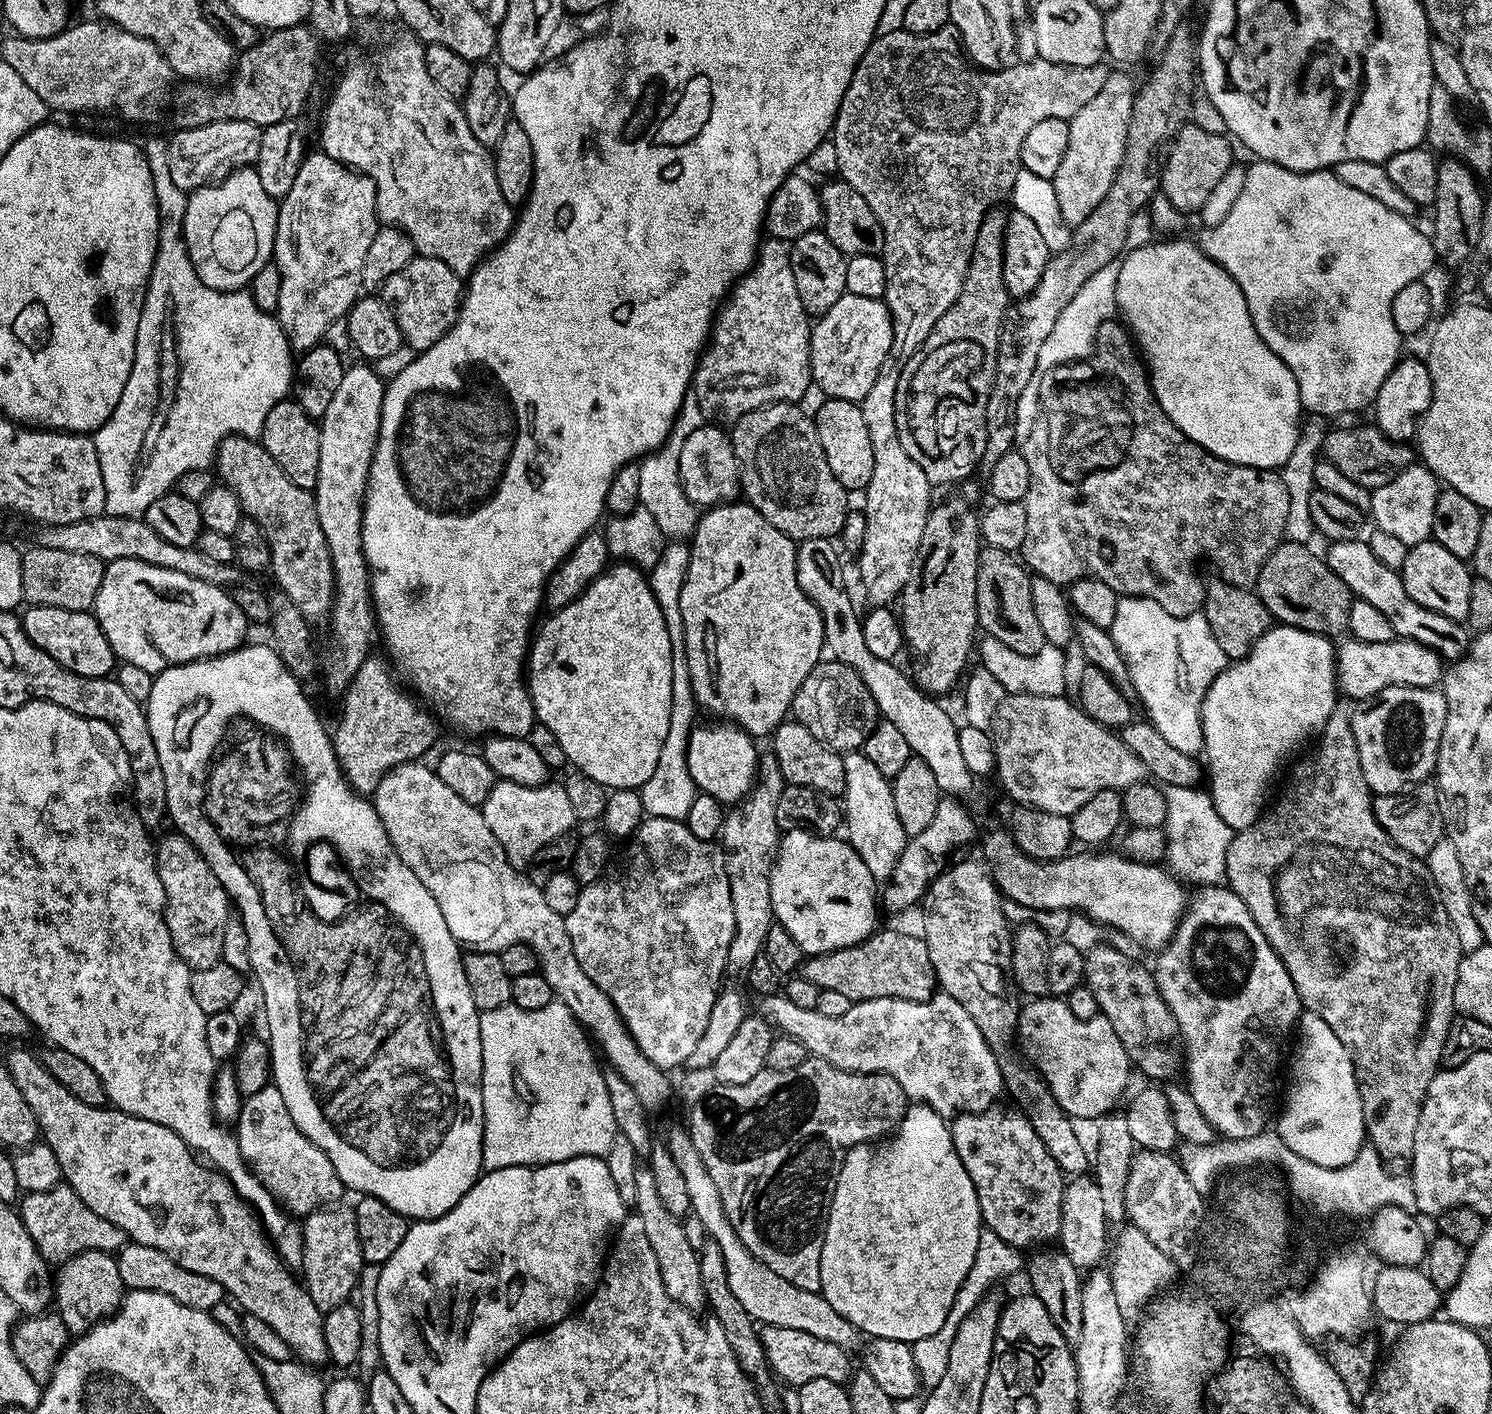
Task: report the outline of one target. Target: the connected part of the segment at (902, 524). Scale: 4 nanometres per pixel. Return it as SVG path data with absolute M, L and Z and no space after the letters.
M896 26L893 32L881 31L872 41L872 45L868 47L866 54L862 54L862 58L850 78L850 86L846 90L846 94L842 94L836 123L833 124L830 133L830 139L834 144L838 158L837 173L839 179L844 180L866 198L866 202L870 204L870 209L874 210L884 231L885 244L882 259L886 270L886 290L882 299L888 305L892 315L892 329L894 330L894 338L890 342L890 354L886 358L886 362L882 362L882 370L878 370L878 378L874 378L874 386L870 386L866 398L859 401L862 418L866 421L866 430L869 432L870 442L874 446L874 474L870 474L868 487L862 492L862 496L864 496L862 511L866 522L866 534L862 546L858 550L860 576L864 579L864 592L868 595L869 601L867 603L869 605L888 606L899 597L901 590L906 586L906 578L910 578L910 566L914 566L914 558L918 554L918 542L922 542L922 530L926 530L926 518L934 504L934 499L932 500L934 486L926 478L926 474L922 474L922 466L918 466L918 462L914 462L914 458L910 458L910 454L906 454L906 449L902 447L902 442L898 438L898 426L894 422L894 398L898 390L898 378L902 374L906 362L910 362L910 358L922 346L922 342L926 342L926 338L930 338L930 330L934 330L938 318L942 318L942 314L946 314L946 310L950 310L950 306L954 306L958 294L962 294L962 282L966 278L966 270L970 266L970 254L974 250L974 238L978 238L978 228L982 226L985 216L993 211L995 204L992 203L999 196L1007 197L1011 193L1012 183L1020 168L1020 151L1026 134L1030 134L1030 129L1036 123L1042 122L1042 118L1071 120L1074 114L1078 114L1078 110L1082 110L1082 106L1086 106L1086 102L1090 102L1090 98L1094 98L1094 94L1098 94L1098 90L1102 90L1102 85L1105 84L1109 71L1109 65L1104 62L1095 66L1062 66L1049 60L1037 58L1034 61L1024 63L1013 62L1008 68L997 72L985 72L983 68L976 67L968 59L964 45L960 43L960 34L955 28L949 26L942 30L934 30L930 34L914 34L913 32L905 32L903 27Z

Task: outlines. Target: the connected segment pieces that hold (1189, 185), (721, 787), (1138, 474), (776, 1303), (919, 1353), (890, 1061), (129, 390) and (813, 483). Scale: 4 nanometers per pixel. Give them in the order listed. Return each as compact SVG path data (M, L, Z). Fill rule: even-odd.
M1191 122L1176 134L1162 161L1159 191L1182 214L1195 213L1210 198L1210 190L1222 179L1222 174L1234 163L1232 148L1227 135L1209 134L1198 130Z
M712 722L693 727L688 742L688 769L690 778L697 789L706 795L712 795L721 805L732 806L748 795L756 783L758 771L758 751L753 737L743 728L737 728L731 722Z
M1115 319L1105 320L1104 325L1098 330L1098 334L1096 335L1096 347L1092 349L1092 354L1090 356L1086 357L1084 360L1073 360L1070 364L1057 364L1049 367L1047 371L1039 377L1038 383L1040 386L1040 412L1036 416L1036 421L1030 430L1030 434L1022 441L1022 451L1026 458L1026 466L1030 466L1030 490L1024 495L1022 501L1024 509L1026 510L1026 538L1022 538L1022 546L1019 550L1019 555L1022 557L1023 563L1027 565L1035 575L1046 578L1050 582L1054 582L1061 586L1071 586L1072 583L1075 582L1075 580L1079 580L1081 576L1092 576L1095 580L1101 580L1114 587L1116 585L1116 564L1120 564L1120 584L1124 584L1124 552L1158 552L1158 542L1160 542L1160 548L1164 546L1164 552L1168 552L1168 554L1172 556L1172 560L1160 560L1160 552L1158 552L1158 556L1156 556L1158 562L1160 562L1160 601L1158 601L1158 606L1162 606L1162 610L1166 610L1170 614L1174 614L1175 616L1189 616L1190 614L1194 614L1203 609L1206 580L1205 577L1202 578L1196 573L1195 568L1195 564L1198 563L1203 556L1205 556L1214 567L1220 568L1220 572L1218 572L1219 579L1230 582L1239 588L1252 588L1256 585L1260 568L1266 562L1266 558L1270 558L1272 551L1285 539L1284 527L1286 526L1286 514L1290 514L1290 494L1284 485L1283 475L1281 475L1279 471L1271 468L1255 468L1254 466L1231 464L1222 458L1218 458L1214 454L1210 454L1202 446L1190 442L1190 438L1186 438L1186 434L1182 434L1182 430L1178 430L1178 426L1174 426L1174 422L1170 422L1170 418L1166 418L1162 406L1156 401L1156 395L1152 393L1152 385L1148 379L1146 365L1142 359L1141 353L1136 347L1129 329L1125 327L1123 323L1117 322ZM1164 522L1176 522L1176 536L1168 536L1168 544L1166 544L1166 542L1162 544L1162 540L1164 540Z
M683 1127L676 1128L666 1139L666 1146L678 1162L678 1171L686 1182L686 1191L690 1193L691 1213L698 1216L705 1226L707 1239L722 1250L722 1259L726 1262L726 1278L730 1281L730 1290L738 1297L738 1302L746 1309L757 1325L786 1326L786 1330L802 1330L806 1334L814 1334L814 1338L826 1338L826 1342L834 1342L834 1346L842 1346L849 1350L861 1347L862 1333L849 1320L842 1318L830 1302L820 1292L802 1290L794 1286L794 1282L786 1282L770 1266L758 1262L746 1246L742 1246L742 1238L730 1226L730 1218L726 1218L726 1210L722 1206L722 1194L718 1194L718 1186L714 1186L714 1178L710 1178L710 1170L702 1162L698 1150L694 1150L694 1142L688 1137Z
M981 1229L978 1240L978 1251L975 1254L974 1265L971 1267L970 1274L964 1279L963 1286L959 1288L958 1294L955 1295L955 1302L948 1313L946 1322L942 1324L942 1329L938 1333L932 1334L930 1338L916 1340L913 1344L913 1352L915 1354L915 1364L920 1370L920 1381L930 1389L942 1380L946 1374L946 1367L949 1361L951 1343L958 1332L958 1326L966 1315L970 1314L970 1310L978 1304L980 1300L985 1299L986 1290L990 1285L996 1283L1002 1278L1006 1278L1024 1266L1023 1253L1008 1243L1003 1242L998 1234L988 1229Z
M944 991L922 1002L902 998L870 998L853 1002L850 1010L838 1018L818 1014L815 1008L802 1010L782 994L763 997L762 1015L773 1029L790 1038L798 1038L806 1046L809 1057L825 1060L847 1072L881 1072L898 1082L909 1101L929 1104L939 1116L955 1118L962 1112L983 1112L997 1103L1005 1091L998 1062L986 1038L967 1014L965 1007Z
M162 138L162 140L152 140L149 144L143 145L144 157L148 159L148 165L152 171L152 177L154 178L154 194L156 195L156 201L158 202L158 214L161 216L160 233L158 234L158 250L156 251L156 257L154 258L154 266L152 267L152 277L148 280L148 293L144 295L144 305L142 306L142 314L140 315L140 321L138 322L138 334L136 335L136 357L132 363L132 369L130 370L130 378L126 382L126 390L122 390L122 398L118 402L118 406L114 406L114 414L110 414L110 418L104 425L96 429L94 433L94 439L96 442L96 449L98 450L98 462L102 466L102 482L106 486L106 502L104 503L104 510L107 515L110 516L134 516L137 518L143 517L144 511L150 506L150 502L154 502L158 498L162 498L167 492L173 491L179 485L180 479L184 472L190 470L202 470L208 468L216 459L216 451L220 448L220 443L227 438L227 436L251 436L253 438L259 437L262 426L266 422L266 414L270 414L270 410L274 410L274 406L279 400L285 399L290 392L290 368L284 365L284 348L286 349L286 337L279 320L271 312L264 312L256 304L256 299L252 297L251 291L241 290L238 292L219 292L214 290L210 286L206 286L206 282L202 282L202 278L198 278L198 274L194 270L194 266L190 262L188 257L188 251L186 250L186 242L184 241L184 225L181 218L186 214L186 206L188 205L189 193L186 193L178 187L176 183L170 178L170 158L168 157L168 140Z
M799 403L794 404L767 404L758 410L750 410L750 414L746 414L742 419L737 420L735 424L731 425L730 435L732 438L732 445L734 446L734 454L736 461L740 463L740 486L742 489L742 496L747 503L754 508L759 508L760 513L764 515L768 521L778 530L782 530L791 536L793 540L799 542L801 540L809 540L810 538L826 538L832 540L839 537L844 531L844 523L850 511L848 505L849 493L838 482L838 478L834 478L834 474L830 474L830 462L826 462L826 454L822 454L822 442L818 442L818 430L816 429L815 419L811 415L808 416L800 409Z

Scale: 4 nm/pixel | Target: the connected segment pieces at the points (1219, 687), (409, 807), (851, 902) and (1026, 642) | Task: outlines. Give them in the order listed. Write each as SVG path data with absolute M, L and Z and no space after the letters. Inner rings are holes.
M1289 624L1269 628L1248 656L1229 663L1218 678L1214 678L1200 711L1203 755L1208 756L1206 776L1212 779L1210 795L1213 806L1228 827L1233 830L1248 828L1260 819L1266 808L1264 795L1268 792L1268 783L1275 778L1280 763L1311 736L1312 739L1319 737L1337 699L1336 648L1333 641L1301 628L1291 628Z
M424 762L399 764L394 766L378 782L376 791L372 793L371 802L376 807L378 818L390 838L390 842L398 850L402 862L418 874L418 882L430 890L434 902L438 902L438 910L442 910L442 918L446 918L446 930L461 945L474 946L478 952L494 952L499 954L506 946L515 944L528 944L538 954L540 971L543 972L546 982L550 982L552 994L555 999L563 1002L570 1010L570 1014L581 1028L594 1041L595 1047L602 1053L603 1059L608 1059L607 1067L613 1072L622 1074L627 1085L638 1094L638 1099L649 1110L660 1108L673 1095L673 1081L668 1081L669 1073L665 1069L654 1066L638 1050L630 1030L625 1026L623 1018L618 1014L614 1002L582 970L578 958L574 955L574 946L570 946L570 934L566 934L564 917L554 914L544 897L544 889L539 888L529 880L521 869L515 868L508 861L508 856L501 850L500 843L490 834L490 826L486 826L483 811L470 802L462 802L442 778Z
M802 830L783 833L780 851L776 854L776 865L772 867L770 898L775 923L779 927L781 924L788 931L789 938L801 948L799 951L808 956L821 956L846 946L861 944L878 928L878 881L870 874L870 870L866 870L866 862L862 862L859 854L844 838L825 838Z
M981 547L978 558L978 625L1002 646L1010 646L1018 654L1033 656L1046 645L1044 635L1034 618L1034 602L1030 602L1030 572L1013 553L997 548Z

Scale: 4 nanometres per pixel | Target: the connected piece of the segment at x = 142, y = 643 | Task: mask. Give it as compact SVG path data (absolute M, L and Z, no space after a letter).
M130 558L105 563L94 615L117 661L125 660L149 674L233 652L249 639L250 621L225 589Z

